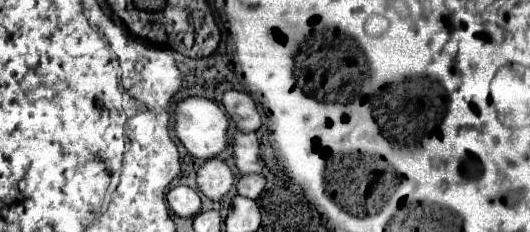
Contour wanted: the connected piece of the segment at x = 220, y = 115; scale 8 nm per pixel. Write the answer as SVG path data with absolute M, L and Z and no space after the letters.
M185 98L177 104L177 124L175 124L177 138L183 146L191 152L191 156L199 160L211 160L219 156L229 144L229 116L225 110L207 98Z

